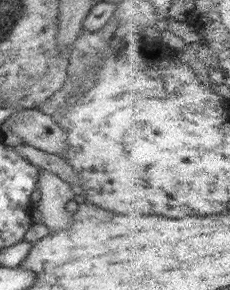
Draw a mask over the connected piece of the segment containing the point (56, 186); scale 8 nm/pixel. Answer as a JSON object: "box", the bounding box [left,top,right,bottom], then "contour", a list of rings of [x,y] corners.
{"box":[36,169,73,232],"contour":[[[43,169],[36,187],[41,191],[38,210],[42,213],[42,223],[51,232],[67,229],[73,221],[73,214],[67,212],[66,205],[73,198],[66,183],[56,173]]]}

